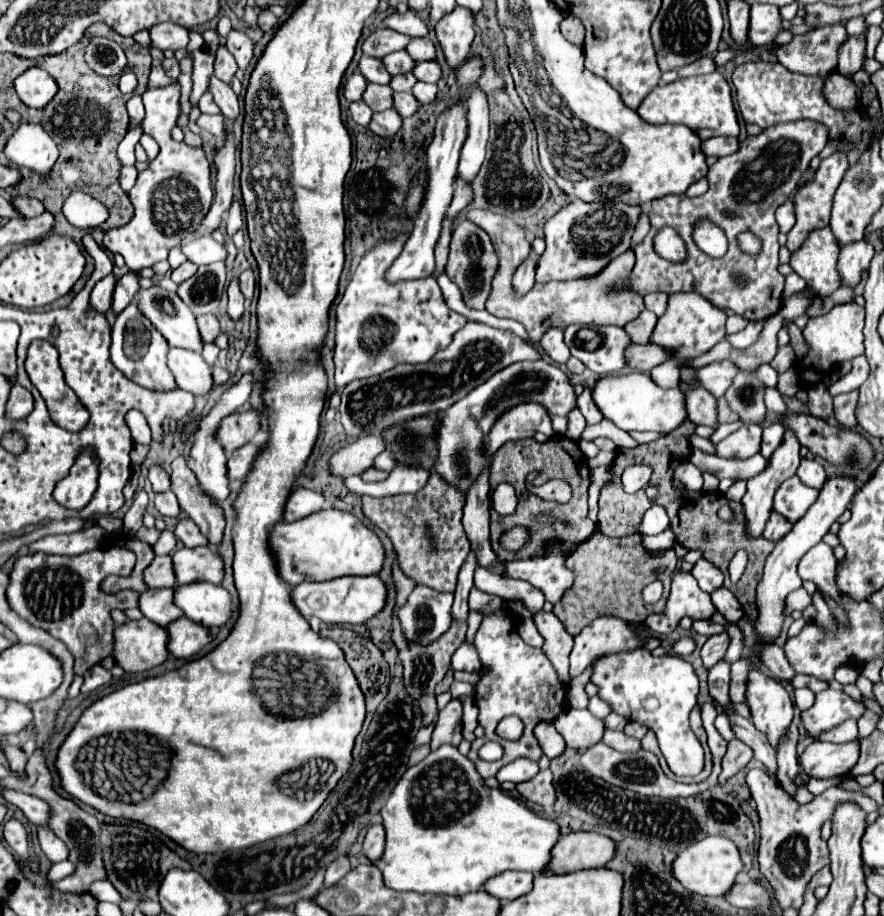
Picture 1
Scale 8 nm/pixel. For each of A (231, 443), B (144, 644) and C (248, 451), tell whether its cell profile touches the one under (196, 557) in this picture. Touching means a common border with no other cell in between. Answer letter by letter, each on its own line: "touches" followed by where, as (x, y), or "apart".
A: apart
B: apart
C: apart

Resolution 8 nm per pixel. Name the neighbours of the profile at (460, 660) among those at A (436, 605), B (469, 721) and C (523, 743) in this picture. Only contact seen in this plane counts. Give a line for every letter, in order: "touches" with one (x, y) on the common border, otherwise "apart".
A: apart
B: apart
C: touches (478, 654)

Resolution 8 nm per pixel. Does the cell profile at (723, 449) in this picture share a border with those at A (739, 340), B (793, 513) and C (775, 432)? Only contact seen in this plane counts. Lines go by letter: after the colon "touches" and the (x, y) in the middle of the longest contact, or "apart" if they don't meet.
A: apart
B: apart
C: touches (761, 440)

